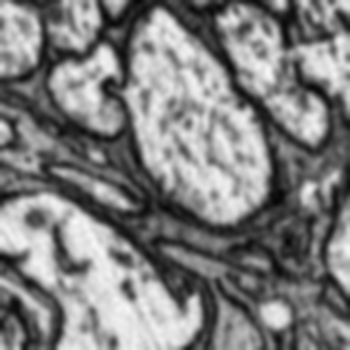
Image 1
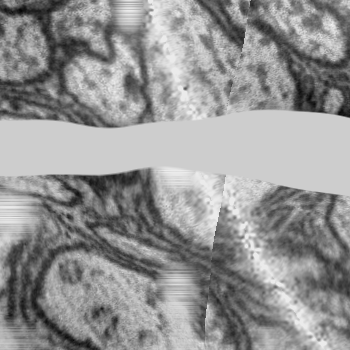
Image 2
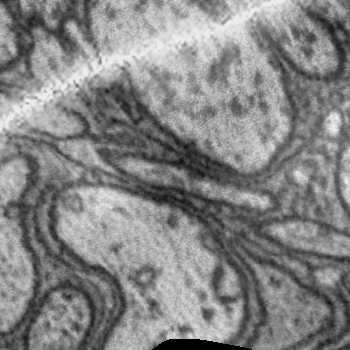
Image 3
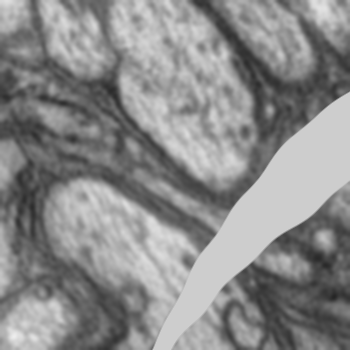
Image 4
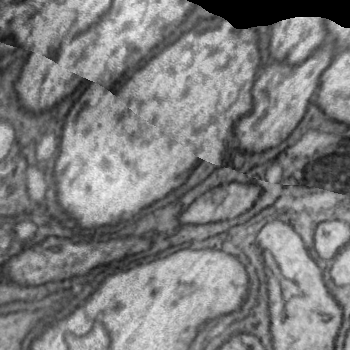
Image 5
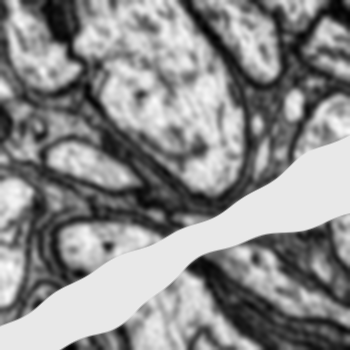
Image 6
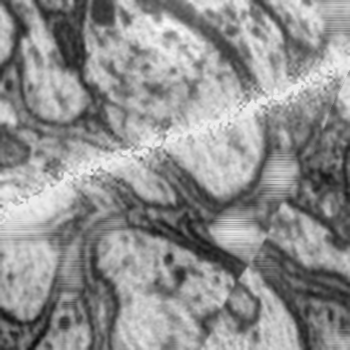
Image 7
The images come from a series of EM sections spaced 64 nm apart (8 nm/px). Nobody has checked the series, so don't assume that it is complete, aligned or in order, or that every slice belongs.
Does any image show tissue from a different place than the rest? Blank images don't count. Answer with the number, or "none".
none

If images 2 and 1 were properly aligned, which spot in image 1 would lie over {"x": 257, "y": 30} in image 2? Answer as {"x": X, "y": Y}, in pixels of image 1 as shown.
{"x": 233, "y": 91}

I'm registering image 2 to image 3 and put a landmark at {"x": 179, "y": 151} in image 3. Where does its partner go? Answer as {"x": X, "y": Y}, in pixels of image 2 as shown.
{"x": 178, "y": 243}

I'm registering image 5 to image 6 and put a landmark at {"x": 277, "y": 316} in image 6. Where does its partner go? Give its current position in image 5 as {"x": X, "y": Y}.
{"x": 35, "y": 291}

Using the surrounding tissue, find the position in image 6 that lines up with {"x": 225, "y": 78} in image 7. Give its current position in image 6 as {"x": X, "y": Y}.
{"x": 215, "y": 66}

